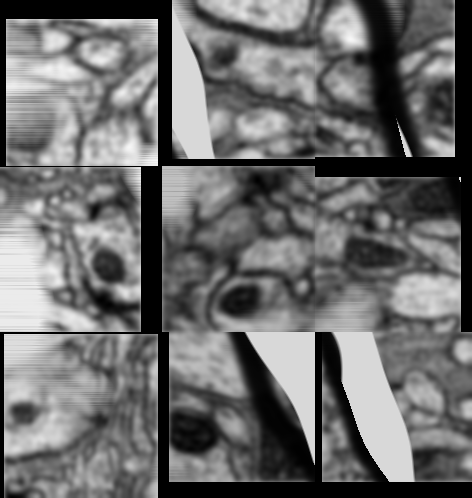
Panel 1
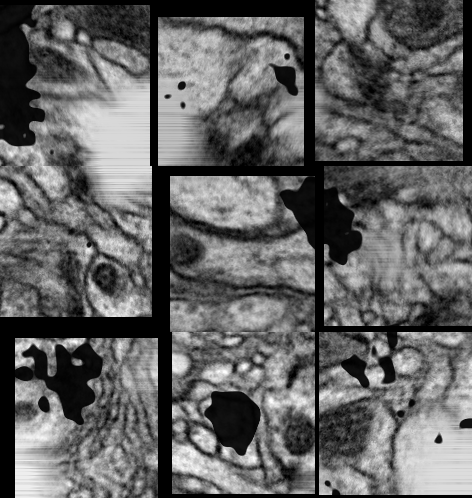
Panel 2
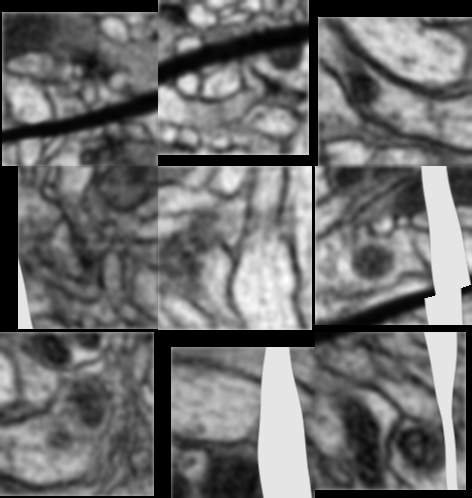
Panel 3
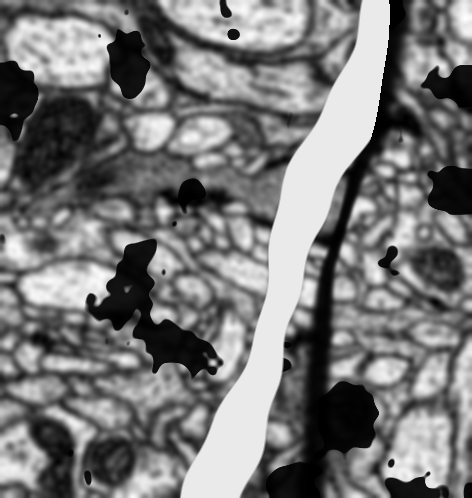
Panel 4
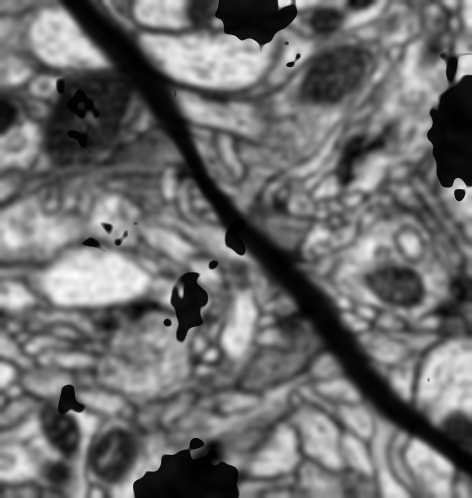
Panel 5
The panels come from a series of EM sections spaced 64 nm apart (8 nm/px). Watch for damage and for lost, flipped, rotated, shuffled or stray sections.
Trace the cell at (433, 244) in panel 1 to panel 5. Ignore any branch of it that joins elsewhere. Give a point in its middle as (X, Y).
(171, 246)

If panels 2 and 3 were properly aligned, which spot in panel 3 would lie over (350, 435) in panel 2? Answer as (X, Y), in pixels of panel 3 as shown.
(184, 268)

